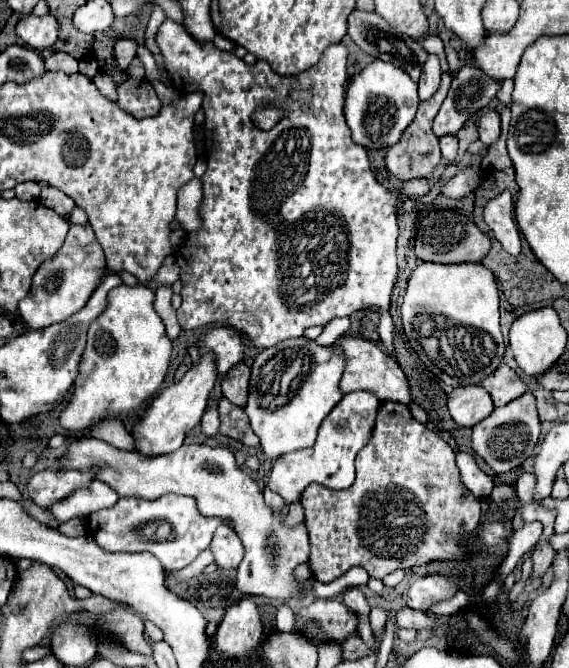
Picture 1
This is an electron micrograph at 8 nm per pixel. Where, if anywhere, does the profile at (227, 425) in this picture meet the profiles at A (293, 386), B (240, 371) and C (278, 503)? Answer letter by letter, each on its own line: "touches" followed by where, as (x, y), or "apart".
A: touches (251, 427)
B: touches (232, 402)
C: apart

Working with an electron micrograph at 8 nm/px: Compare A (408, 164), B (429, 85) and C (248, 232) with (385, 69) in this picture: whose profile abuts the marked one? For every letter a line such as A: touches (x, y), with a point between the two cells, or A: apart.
A: touches (405, 127)
B: touches (418, 91)
C: touches (347, 124)

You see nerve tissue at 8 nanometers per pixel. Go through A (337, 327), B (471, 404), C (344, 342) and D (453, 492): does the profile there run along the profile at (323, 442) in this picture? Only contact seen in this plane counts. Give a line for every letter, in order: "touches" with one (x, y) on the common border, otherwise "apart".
A: apart
B: apart
C: touches (365, 390)
D: touches (354, 462)

